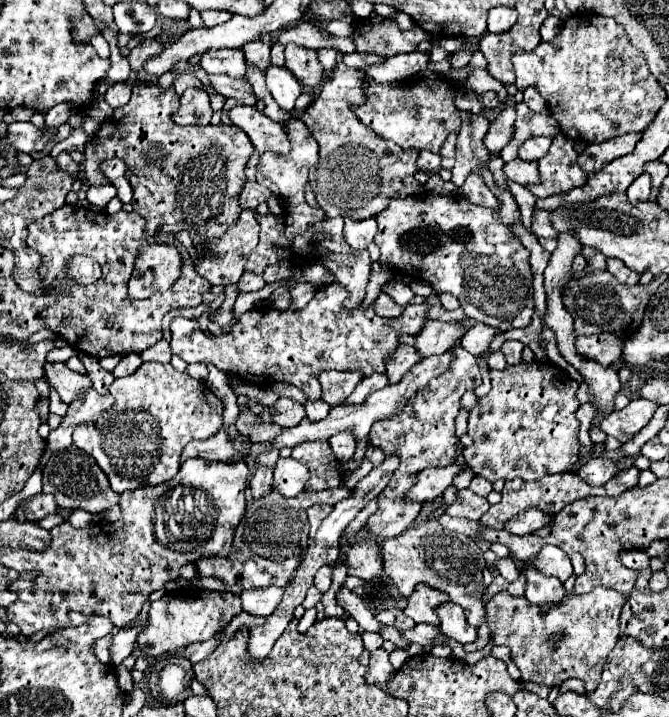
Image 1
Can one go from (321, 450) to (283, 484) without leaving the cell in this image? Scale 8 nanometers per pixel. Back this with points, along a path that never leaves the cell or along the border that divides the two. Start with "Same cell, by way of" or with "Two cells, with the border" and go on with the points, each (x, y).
Two cells, with the border (291, 456), (294, 459), (296, 459), (296, 461), (300, 461), (300, 463), (303, 463), (306, 467), (308, 467), (310, 476), (305, 490)

